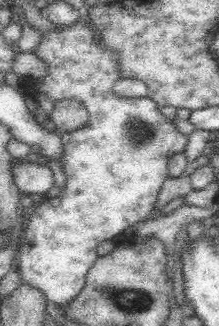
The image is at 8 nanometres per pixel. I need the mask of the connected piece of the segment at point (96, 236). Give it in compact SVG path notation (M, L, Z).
M82 18L79 19L79 23L71 25L71 27L58 27L54 29L47 30L43 39L37 44L37 47L32 52L45 61L47 65L47 74L43 79L35 80L32 77L22 79L20 91L21 93L27 92L34 95L35 100L37 99L38 94L45 94L51 101L65 101L65 100L79 100L88 111L88 121L83 127L75 129L75 131L69 131L64 133L62 137L62 165L61 169L66 176L66 183L63 187L61 193L57 197L47 197L42 204L35 205L32 209L32 214L29 218L29 223L27 229L25 230L25 235L22 241L22 246L20 247L20 256L19 264L20 275L22 277L22 284L30 285L35 289L41 291L46 295L46 298L49 301L53 301L57 307L63 308L63 310L70 304L70 301L81 291L81 288L85 285L86 275L90 267L93 267L95 260L99 257L96 252L96 247L99 243L104 242L105 240L111 240L112 237L115 237L131 225L140 223L140 221L145 220L147 217L150 217L152 209L154 208L155 202L157 201L160 187L163 185L163 182L170 177L168 174L168 159L172 153L183 152L188 140L188 135L183 134L177 130L173 120L167 119L157 107L159 106L149 97L145 98L125 98L118 97L114 95L112 89L112 79L119 71L119 58L117 58L117 53L113 50L109 50L105 44L101 35L97 35L98 40L95 40L95 35L93 34L93 29L89 23L86 23Z

